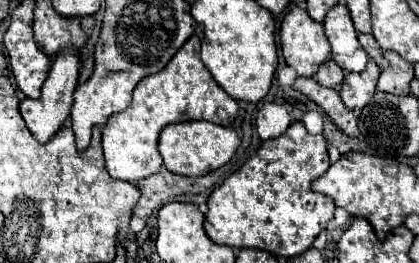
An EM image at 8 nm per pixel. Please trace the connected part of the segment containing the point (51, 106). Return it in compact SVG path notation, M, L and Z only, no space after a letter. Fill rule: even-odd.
M65 49L59 57L53 59L49 77L47 77L47 81L43 83L43 89L41 89L43 95L39 99L21 101L21 105L19 105L21 117L25 119L29 131L33 133L33 137L39 143L47 143L65 125L65 121L71 113L71 105L73 105L73 91L77 87L77 75L79 75L79 57L73 49Z

